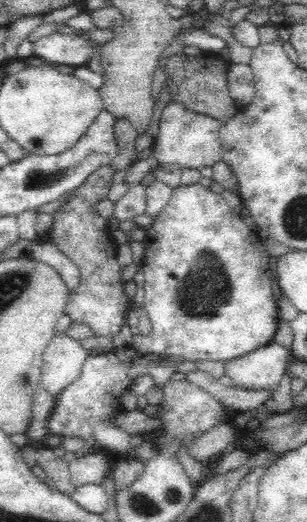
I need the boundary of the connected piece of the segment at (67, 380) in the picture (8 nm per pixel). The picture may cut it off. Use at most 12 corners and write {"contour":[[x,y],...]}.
{"contour":[[68,333],[54,334],[40,384],[56,399],[89,356]]}

